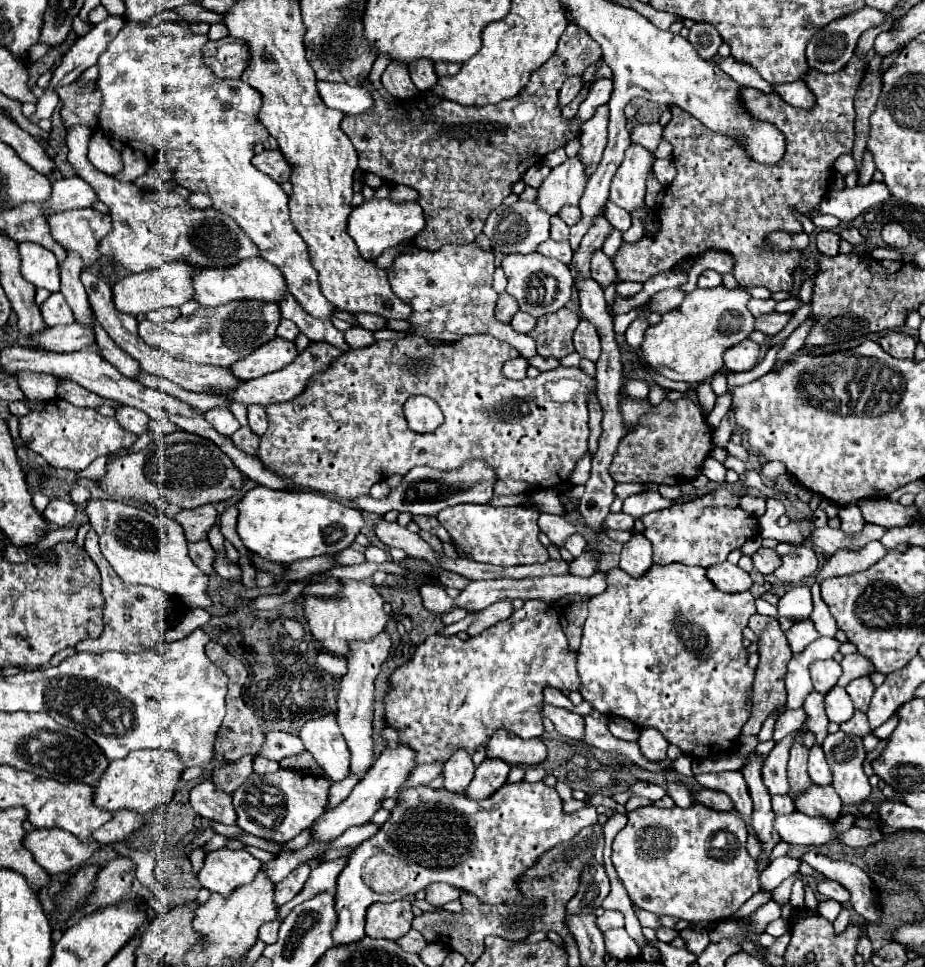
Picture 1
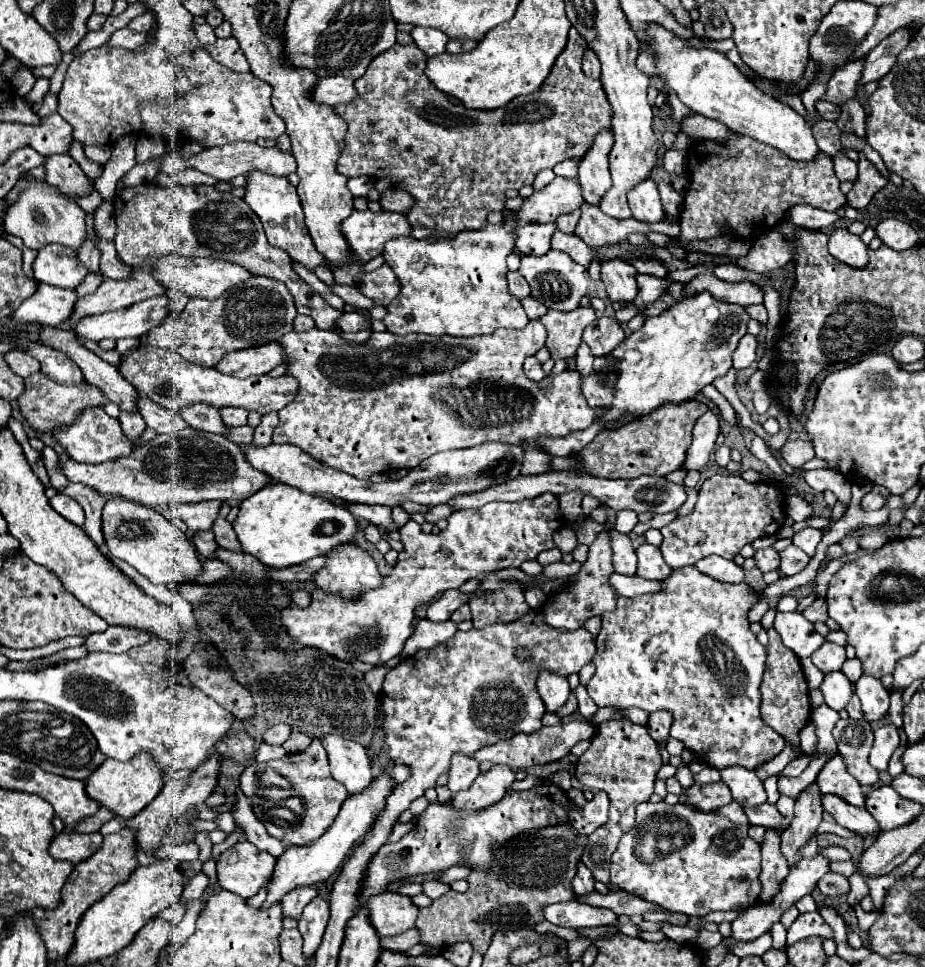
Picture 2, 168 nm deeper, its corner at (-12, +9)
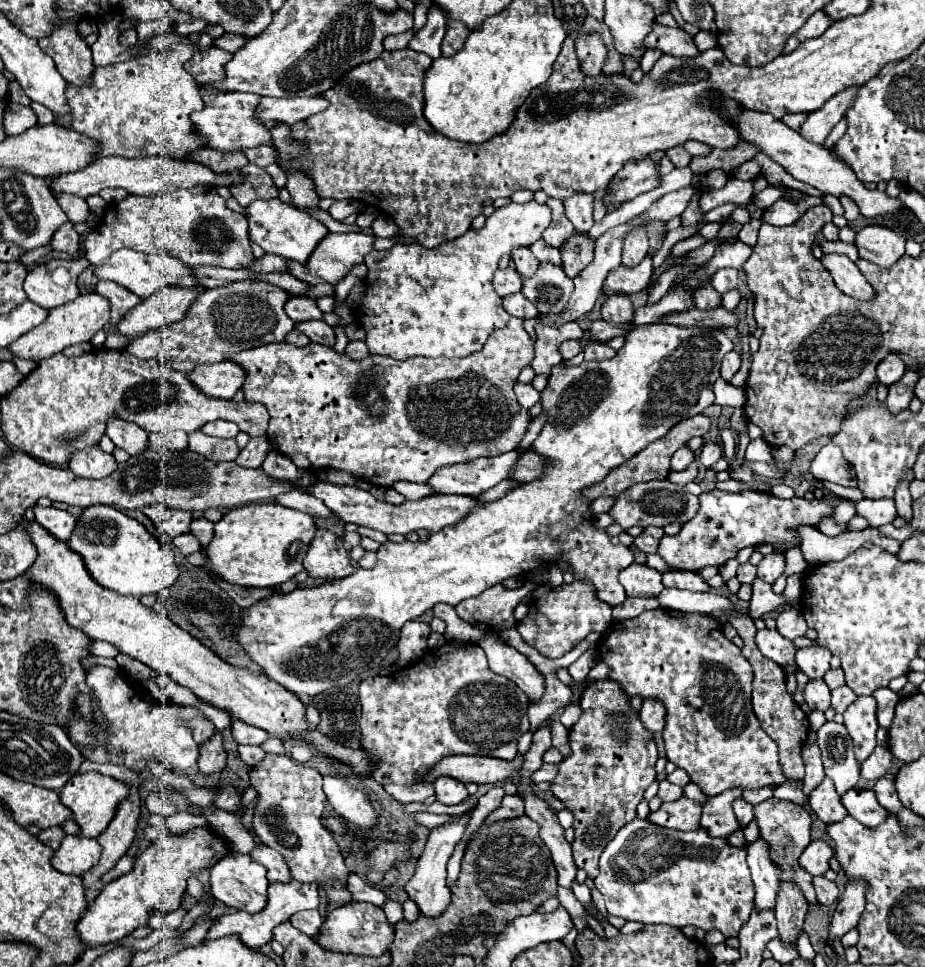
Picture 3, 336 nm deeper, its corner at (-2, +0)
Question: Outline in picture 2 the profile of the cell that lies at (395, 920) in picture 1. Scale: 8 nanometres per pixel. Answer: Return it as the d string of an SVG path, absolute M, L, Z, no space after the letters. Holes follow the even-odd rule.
M393 891L373 895L369 899L369 911L379 937L405 933L415 927L419 915L419 907L411 901L411 897Z

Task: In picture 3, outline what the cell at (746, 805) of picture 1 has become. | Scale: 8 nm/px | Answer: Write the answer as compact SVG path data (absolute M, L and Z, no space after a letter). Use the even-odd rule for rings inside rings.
M737 798L733 802L733 808L735 808L735 816L737 816L737 822L741 828L749 826L749 822L753 820L753 806L749 802L745 802L743 798Z

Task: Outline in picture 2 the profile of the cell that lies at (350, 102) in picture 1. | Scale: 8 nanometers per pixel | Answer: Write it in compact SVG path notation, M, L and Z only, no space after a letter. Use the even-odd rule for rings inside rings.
M333 75L333 77L321 79L315 85L313 97L315 101L325 105L339 105L339 103L349 103L357 99L357 89L353 87L353 81L349 81L349 77Z

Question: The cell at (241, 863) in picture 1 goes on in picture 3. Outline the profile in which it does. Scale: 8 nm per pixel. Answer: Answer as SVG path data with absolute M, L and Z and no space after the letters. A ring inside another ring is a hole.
M229 854L221 862L217 862L211 868L211 894L215 900L221 900L223 904L243 910L243 912L259 912L267 904L267 870L259 862L255 862L251 856L245 854Z

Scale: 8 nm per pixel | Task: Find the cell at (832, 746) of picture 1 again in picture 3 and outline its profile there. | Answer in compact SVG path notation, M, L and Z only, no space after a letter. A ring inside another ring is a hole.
M825 722L817 730L817 744L821 748L825 776L833 780L837 794L855 788L859 780L859 762L855 760L851 738L843 724Z

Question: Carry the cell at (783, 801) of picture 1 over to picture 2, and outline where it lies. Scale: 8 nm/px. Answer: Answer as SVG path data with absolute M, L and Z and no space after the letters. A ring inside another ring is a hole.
M781 795L781 799L777 801L777 809L785 815L785 823L789 823L793 819L793 805L795 805L795 799L793 797Z

